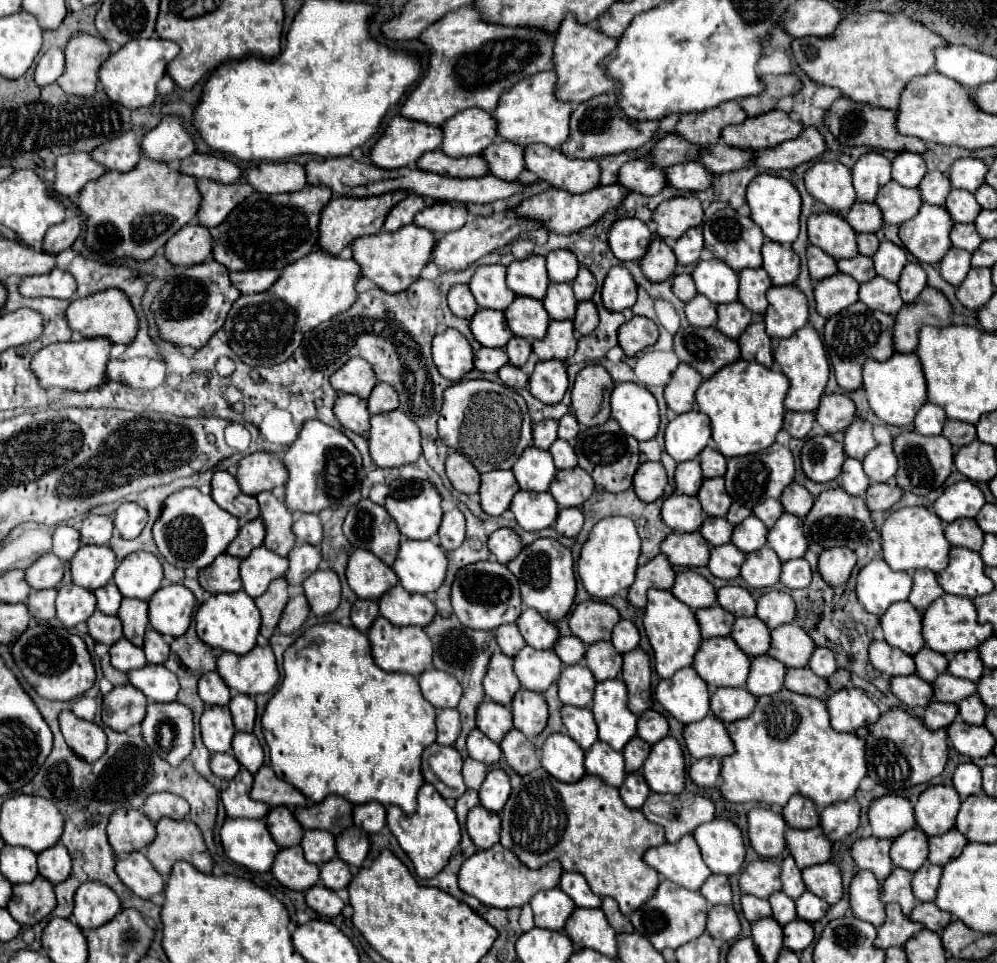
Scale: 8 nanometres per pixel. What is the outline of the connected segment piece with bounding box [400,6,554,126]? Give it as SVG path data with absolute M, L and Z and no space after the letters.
M464 6L456 12L448 12L442 20L432 24L432 28L426 28L420 34L420 40L428 44L430 48L430 62L426 76L418 82L418 86L412 90L408 100L402 106L402 116L442 126L446 120L450 120L454 114L478 106L482 110L492 112L498 106L500 96L518 84L518 80L532 78L538 72L554 70L554 36L542 28L528 28L528 26L504 26L504 24L492 24L482 20L476 6Z

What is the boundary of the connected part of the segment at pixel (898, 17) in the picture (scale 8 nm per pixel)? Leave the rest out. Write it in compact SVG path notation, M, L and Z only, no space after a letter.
M870 10L848 14L830 38L796 38L792 42L792 52L798 66L814 82L834 86L856 102L898 110L900 94L908 82L920 74L932 72L936 64L936 48L946 46L950 46L950 42L904 12L886 14L880 10Z

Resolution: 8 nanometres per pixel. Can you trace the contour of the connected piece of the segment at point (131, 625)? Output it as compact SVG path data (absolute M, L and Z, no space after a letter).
M124 598L118 610L118 618L124 626L124 636L134 644L142 646L142 636L148 624L148 604L136 598Z

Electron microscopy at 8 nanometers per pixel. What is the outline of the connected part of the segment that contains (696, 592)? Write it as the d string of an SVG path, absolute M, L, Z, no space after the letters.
M682 570L676 574L672 594L680 598L690 610L700 610L704 606L716 604L714 586L694 570Z

